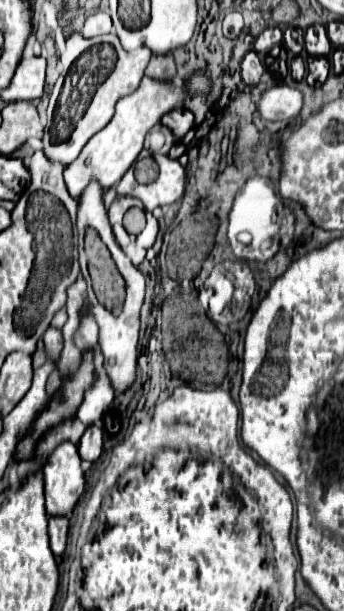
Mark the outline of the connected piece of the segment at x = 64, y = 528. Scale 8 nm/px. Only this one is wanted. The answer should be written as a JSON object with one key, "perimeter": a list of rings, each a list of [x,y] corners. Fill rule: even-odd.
{"perimeter":[[[50,518],[50,548],[54,556],[64,556],[66,538],[68,538],[68,518]]]}

